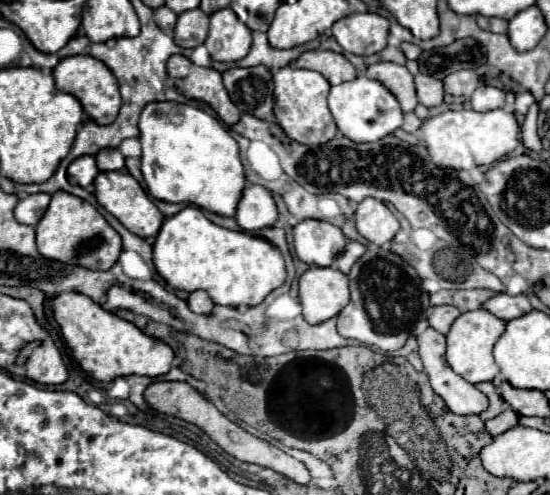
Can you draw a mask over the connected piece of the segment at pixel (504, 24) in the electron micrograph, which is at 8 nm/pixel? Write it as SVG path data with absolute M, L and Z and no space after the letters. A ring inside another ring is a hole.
M478 17L478 25L492 33L506 33L506 29L508 29L508 21L496 19L496 17Z

